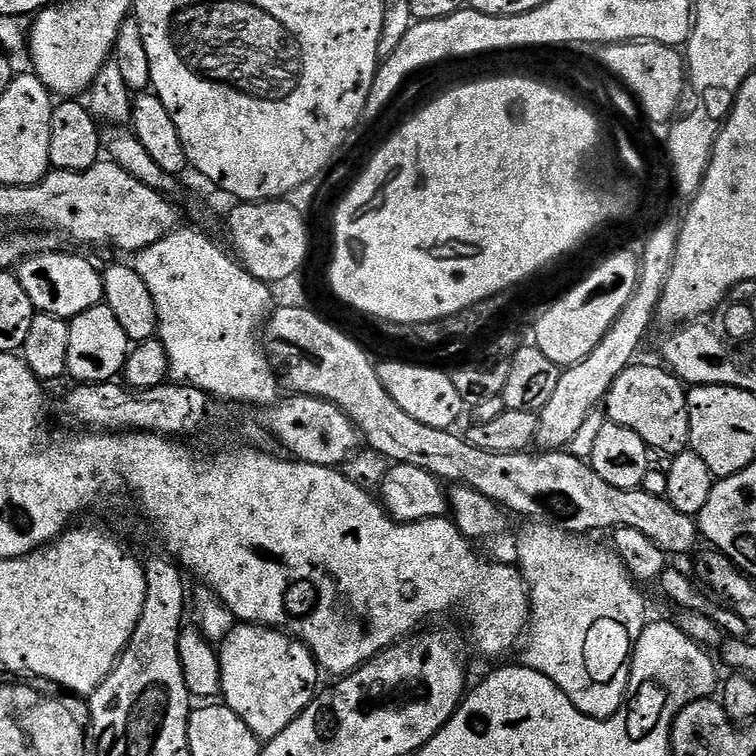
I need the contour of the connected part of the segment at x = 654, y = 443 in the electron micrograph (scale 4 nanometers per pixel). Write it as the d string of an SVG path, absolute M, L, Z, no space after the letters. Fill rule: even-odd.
M632 363L614 378L614 386L610 386L602 401L603 411L608 411L607 419L611 423L634 430L653 453L665 452L665 457L674 457L689 447L690 414L686 385L667 367L655 368L652 364L640 363Z

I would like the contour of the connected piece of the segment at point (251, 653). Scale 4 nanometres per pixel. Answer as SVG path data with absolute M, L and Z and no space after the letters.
M240 622L229 630L227 636L219 641L220 648L220 692L223 703L227 704L246 726L261 742L273 740L310 702L318 691L321 669L312 656L312 652L301 640L297 640L288 635L287 632L279 628L266 628L263 624L255 622Z

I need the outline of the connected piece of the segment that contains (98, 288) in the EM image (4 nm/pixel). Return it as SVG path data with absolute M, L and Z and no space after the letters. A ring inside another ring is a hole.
M60 251L41 252L39 256L21 260L18 275L22 290L26 290L37 312L45 312L70 322L78 314L104 303L104 277L101 269L96 269L86 257L71 256L68 252Z

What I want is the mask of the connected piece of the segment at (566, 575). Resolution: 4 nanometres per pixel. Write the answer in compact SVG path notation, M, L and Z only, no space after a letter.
M551 522L525 524L528 525L521 530L520 541L516 544L515 561L528 588L530 605L527 636L523 641L523 667L546 674L546 678L550 678L550 682L554 682L554 686L558 686L558 690L562 690L562 694L566 694L566 698L582 714L596 720L607 720L623 706L628 694L632 652L642 634L646 623L644 615L648 612L644 596L611 547L591 544L588 541L591 539L565 532Z

